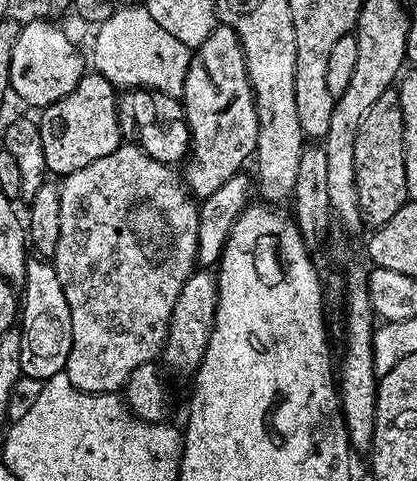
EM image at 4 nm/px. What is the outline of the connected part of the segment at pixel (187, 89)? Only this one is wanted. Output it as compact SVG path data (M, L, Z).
M216 26L209 38L192 51L181 103L191 131L191 151L181 180L192 197L202 198L225 186L229 178L240 175L243 163L254 157L257 146L257 110L245 54L237 34L229 26Z

